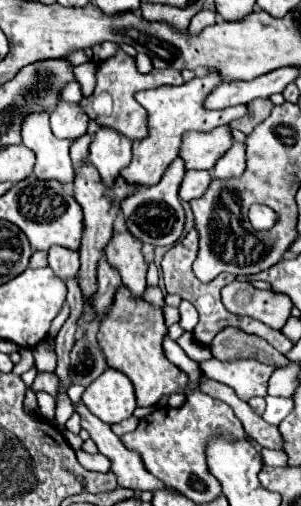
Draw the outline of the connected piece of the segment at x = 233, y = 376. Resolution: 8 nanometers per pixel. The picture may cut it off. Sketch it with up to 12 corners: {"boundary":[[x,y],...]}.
{"boundary":[[208,360],[208,378],[240,400],[266,396],[272,366],[256,360]]}

